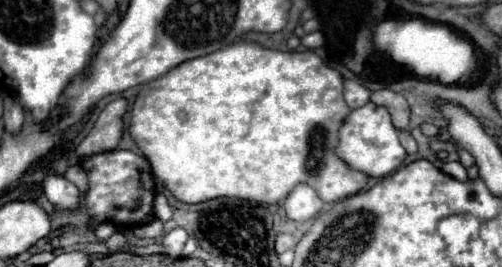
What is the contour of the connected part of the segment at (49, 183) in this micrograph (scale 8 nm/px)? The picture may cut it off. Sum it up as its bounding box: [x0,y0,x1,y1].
[41,172,79,210]

